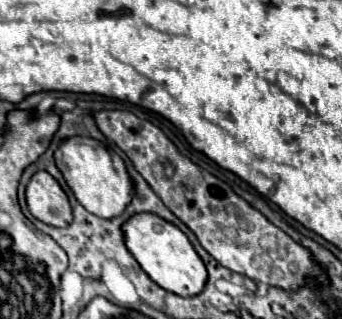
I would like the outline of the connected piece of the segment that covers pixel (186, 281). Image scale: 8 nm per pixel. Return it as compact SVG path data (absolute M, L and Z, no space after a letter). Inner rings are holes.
M137 214L125 226L125 242L145 274L167 292L179 296L195 296L195 290L203 290L207 284L207 268L189 238L171 222L157 218L155 214Z

